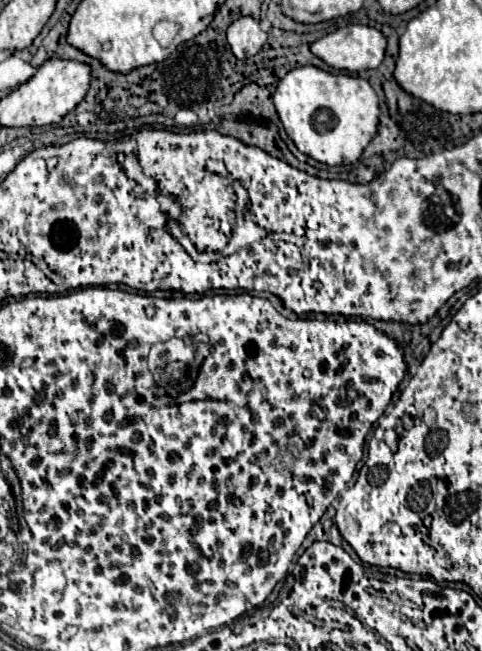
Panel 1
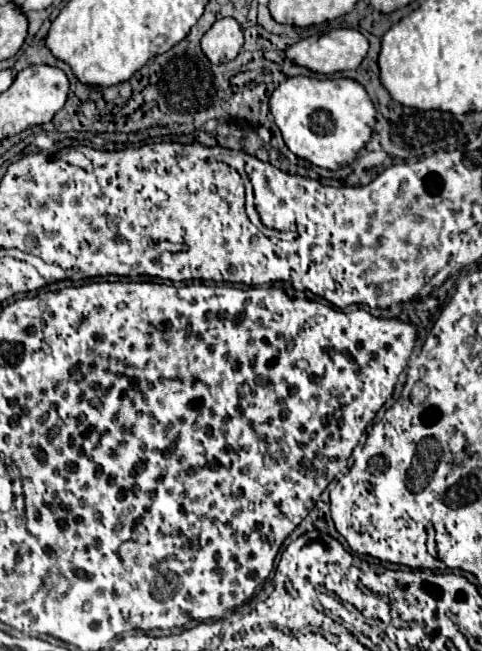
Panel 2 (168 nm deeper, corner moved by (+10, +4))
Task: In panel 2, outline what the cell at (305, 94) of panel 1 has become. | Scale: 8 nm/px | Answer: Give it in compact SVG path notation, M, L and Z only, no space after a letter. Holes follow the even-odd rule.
M291 77L273 91L269 105L289 151L331 171L353 163L359 149L369 143L377 115L367 91L357 81L345 77L323 81L315 77Z

